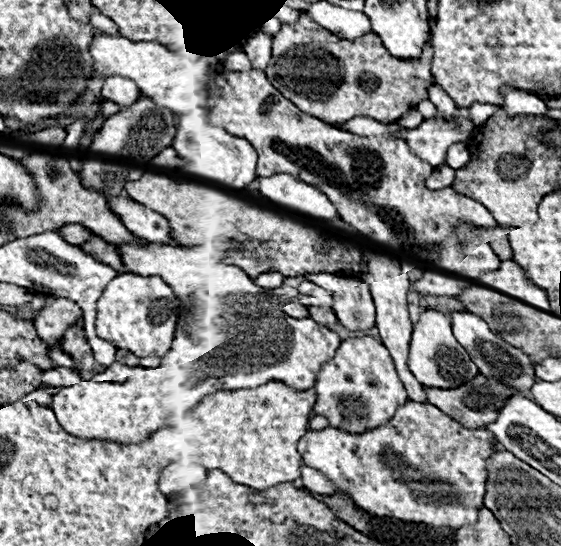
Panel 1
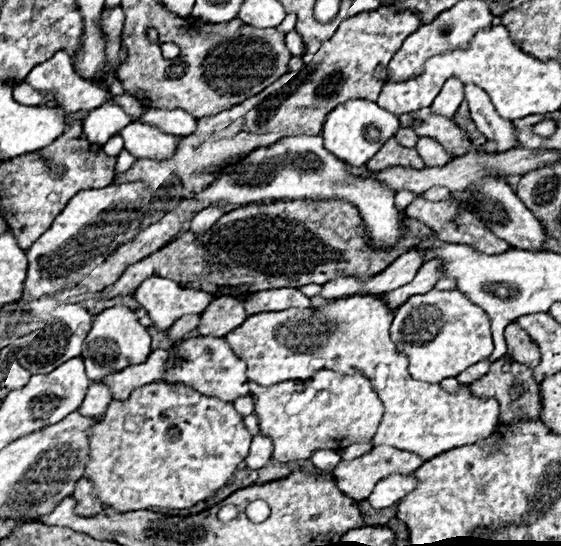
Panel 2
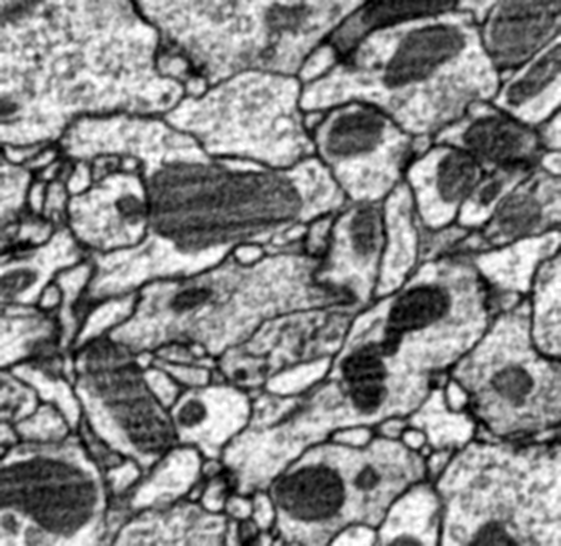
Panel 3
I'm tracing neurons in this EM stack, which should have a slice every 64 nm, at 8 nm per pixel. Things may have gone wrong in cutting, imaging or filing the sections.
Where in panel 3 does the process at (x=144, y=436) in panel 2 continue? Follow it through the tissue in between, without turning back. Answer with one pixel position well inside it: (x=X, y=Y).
(x=422, y=71)

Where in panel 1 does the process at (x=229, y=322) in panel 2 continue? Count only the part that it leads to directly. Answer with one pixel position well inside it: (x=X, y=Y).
(x=325, y=317)

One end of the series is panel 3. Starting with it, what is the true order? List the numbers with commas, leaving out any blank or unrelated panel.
3, 1, 2

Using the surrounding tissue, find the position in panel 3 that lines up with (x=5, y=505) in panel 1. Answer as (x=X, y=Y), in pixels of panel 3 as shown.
(x=2, y=50)

